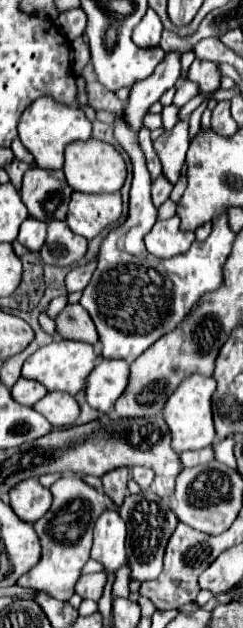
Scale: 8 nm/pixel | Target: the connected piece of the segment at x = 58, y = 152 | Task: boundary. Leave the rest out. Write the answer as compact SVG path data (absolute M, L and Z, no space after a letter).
M50 97L36 99L22 113L18 125L18 137L22 145L34 155L34 161L42 169L62 169L64 165L64 149L74 141L86 141L92 137L92 123L84 115L84 111L76 105L64 105Z

